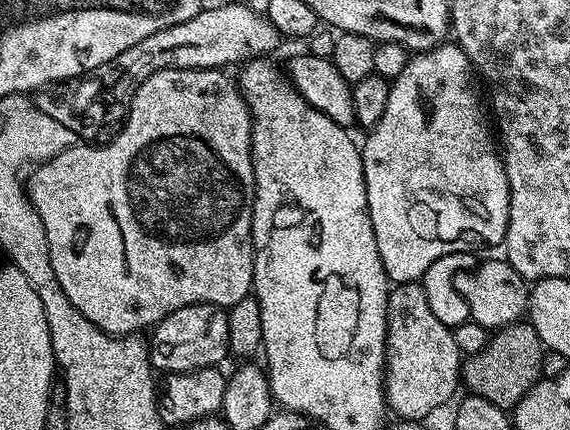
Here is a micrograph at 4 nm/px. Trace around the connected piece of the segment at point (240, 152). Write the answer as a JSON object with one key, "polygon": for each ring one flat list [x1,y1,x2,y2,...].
{"polygon":[[164,69,160,73,152,73,152,77,148,77,138,86,134,94,134,100,128,105,128,110,124,115,124,122,121,124,120,130,113,139,101,145,75,145,64,149,56,157,45,160,33,168,34,171,28,175,28,182,25,184,26,193,30,204,36,209,36,213,40,217,40,221,44,225,44,237,48,237,48,257,52,261,52,273,56,273,56,281,60,281,60,289,64,289,64,297,68,297,68,301,72,301,72,305,84,317,88,317,88,321,92,321,92,325,96,325,101,331,107,331,109,335,137,335,145,332,147,329,153,329,158,326,158,322,164,317,168,317,172,313,176,313,176,309,184,309,188,305,196,305,197,303,211,303,223,309,229,309,232,305,236,305,236,301,244,301,252,291,254,286,254,242,252,241,252,217,254,216,254,170,252,169,252,147,250,146,250,138,252,137,252,129,254,121,250,117,250,106,246,104,246,96,242,94,239,84,234,83,226,76,227,72,222,69,212,71,197,71,196,69]]}

